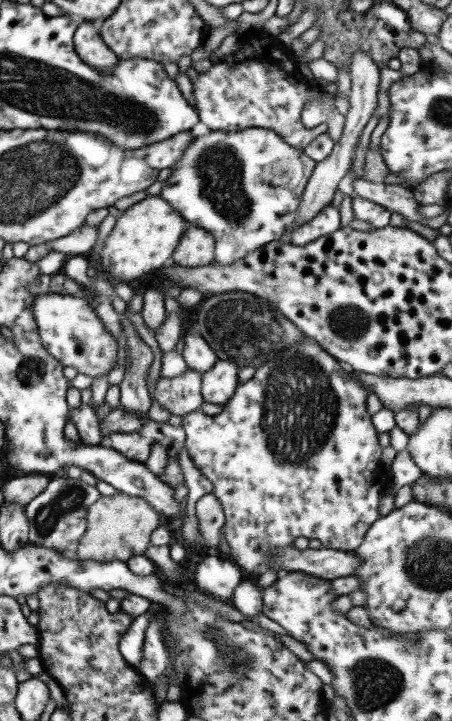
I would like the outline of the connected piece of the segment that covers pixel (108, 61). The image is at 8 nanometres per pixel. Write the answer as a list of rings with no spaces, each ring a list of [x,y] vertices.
[[[82,22],[73,36],[74,48],[88,66],[97,70],[111,70],[118,64],[119,58],[102,40],[99,30],[98,22]]]

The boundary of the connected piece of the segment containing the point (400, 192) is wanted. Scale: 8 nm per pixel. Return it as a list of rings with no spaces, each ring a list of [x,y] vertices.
[[[366,179],[354,181],[353,188],[359,197],[387,208],[391,213],[402,214],[408,221],[422,223],[424,215],[413,191],[397,184],[373,183]]]

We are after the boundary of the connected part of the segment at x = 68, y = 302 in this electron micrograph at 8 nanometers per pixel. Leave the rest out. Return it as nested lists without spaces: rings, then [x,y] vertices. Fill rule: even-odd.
[[[40,294],[32,304],[32,314],[36,321],[37,331],[42,346],[64,367],[73,367],[79,374],[85,374],[93,379],[102,378],[116,369],[118,343],[103,325],[102,319],[96,314],[94,300],[89,301],[82,294],[79,296],[65,294]]]

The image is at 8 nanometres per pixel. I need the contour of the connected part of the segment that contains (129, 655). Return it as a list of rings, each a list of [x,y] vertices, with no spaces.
[[[145,611],[136,617],[131,622],[128,630],[122,635],[121,641],[119,642],[120,654],[134,668],[142,662],[145,632],[152,616],[152,612]]]

